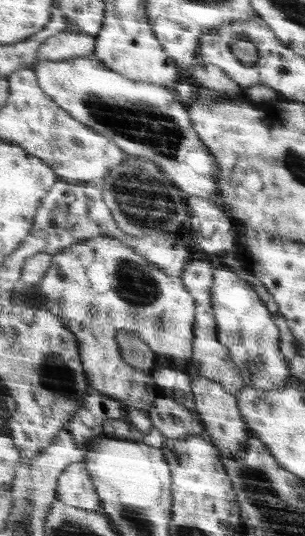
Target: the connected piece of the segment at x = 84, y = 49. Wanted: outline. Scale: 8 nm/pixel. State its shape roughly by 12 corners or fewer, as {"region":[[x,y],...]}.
{"region":[[62,32],[38,50],[39,61],[94,55],[96,40]]}

